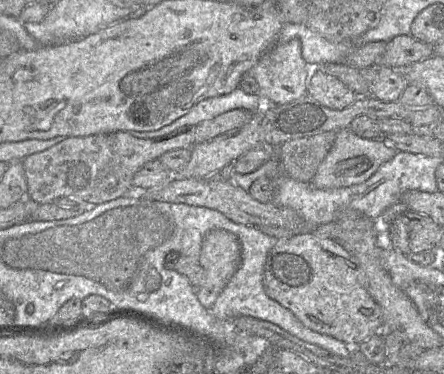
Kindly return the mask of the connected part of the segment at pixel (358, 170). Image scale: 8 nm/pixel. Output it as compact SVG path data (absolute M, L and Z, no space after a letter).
M343 128L337 132L332 148L319 165L310 184L317 189L334 189L363 183L383 163L392 159L397 152L383 137L380 139L365 139L356 135L349 128Z

